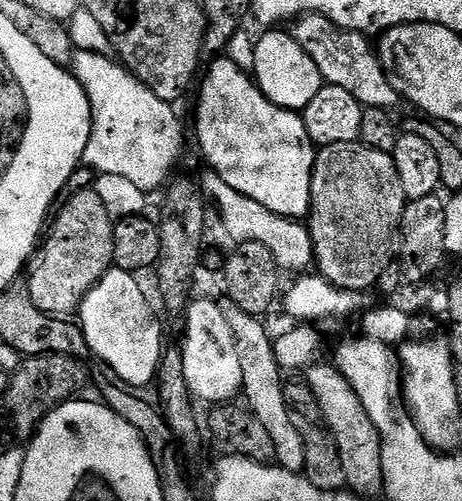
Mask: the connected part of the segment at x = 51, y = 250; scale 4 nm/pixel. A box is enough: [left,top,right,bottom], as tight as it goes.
[26,188,114,318]

